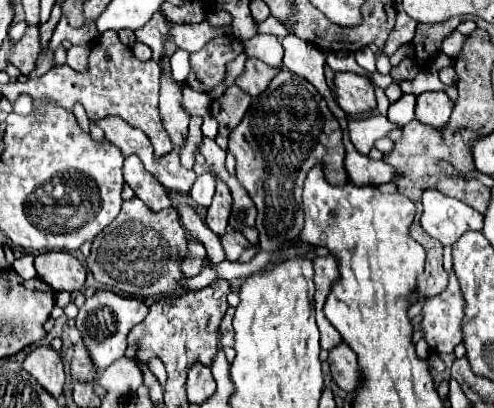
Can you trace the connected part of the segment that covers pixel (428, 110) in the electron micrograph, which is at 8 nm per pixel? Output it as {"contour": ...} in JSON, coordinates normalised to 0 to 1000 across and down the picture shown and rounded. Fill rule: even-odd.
{"contour":[[[854,228],[842,238],[842,292],[854,306],[899,311],[911,292],[919,252],[903,228]]]}

